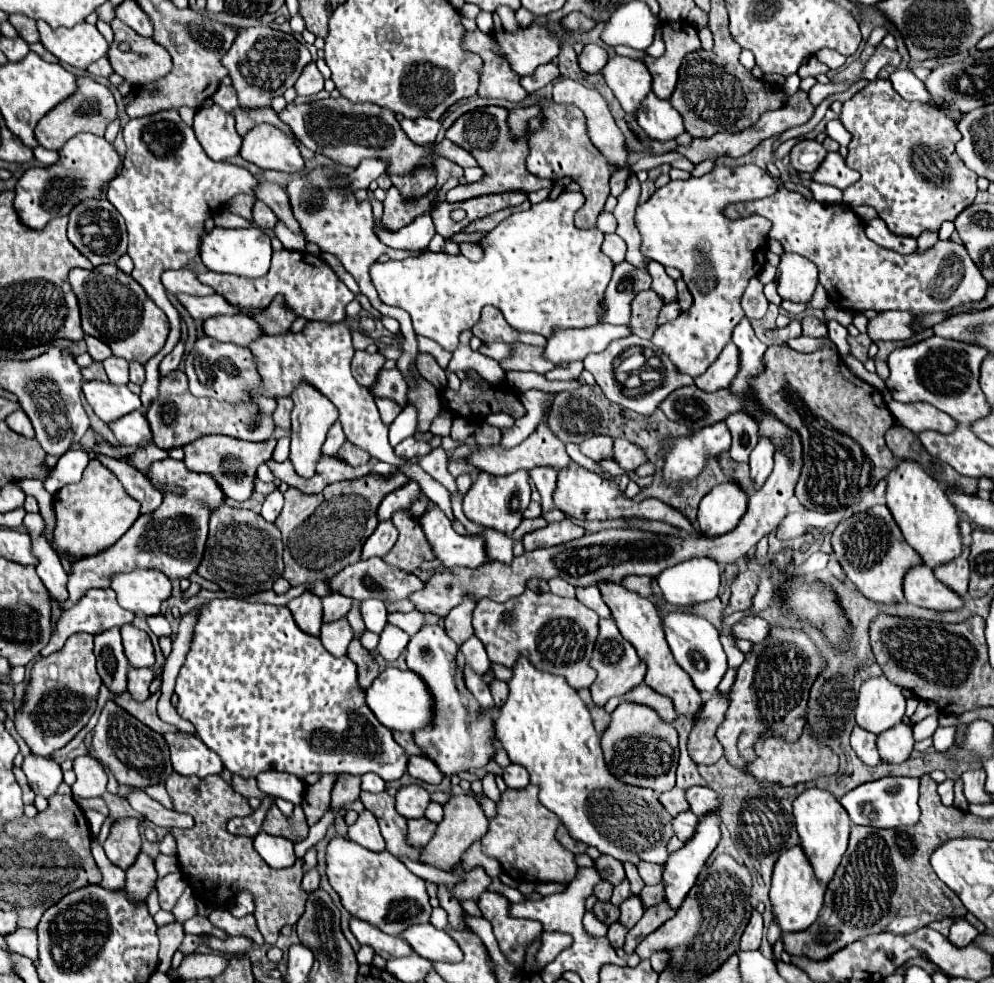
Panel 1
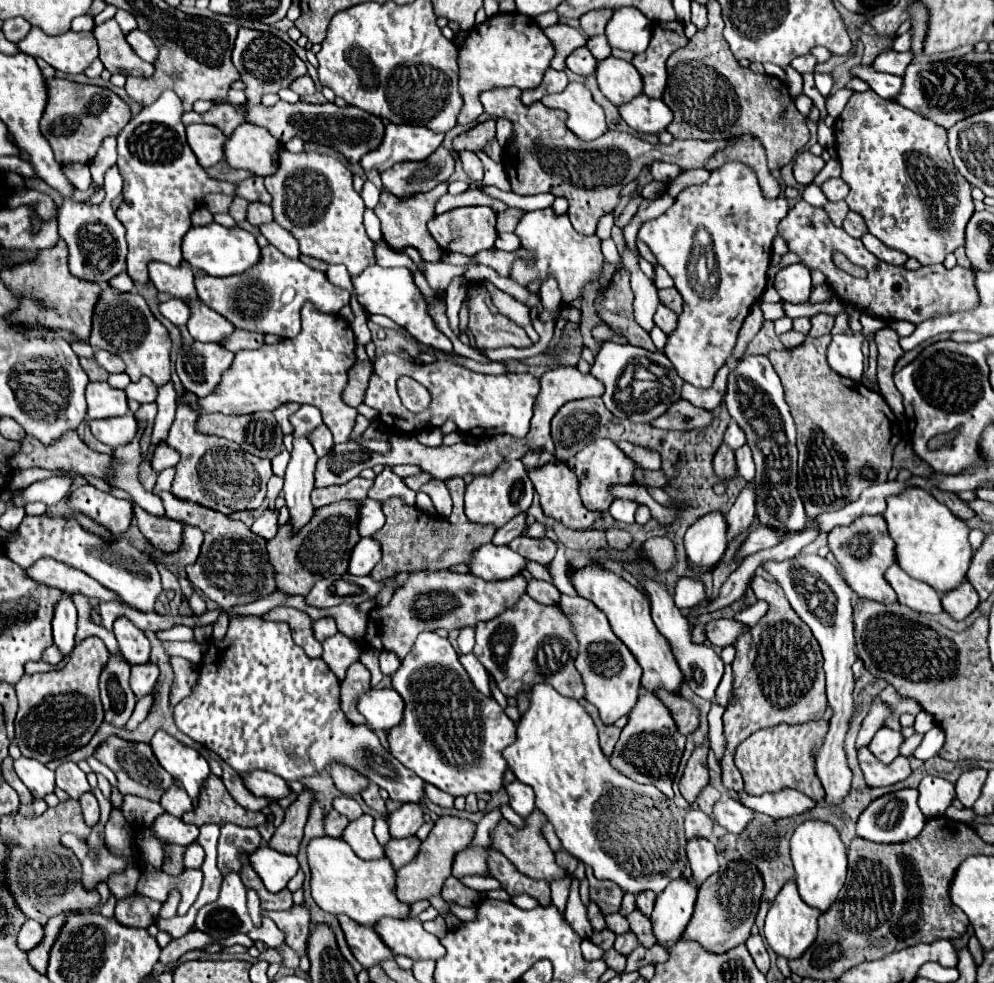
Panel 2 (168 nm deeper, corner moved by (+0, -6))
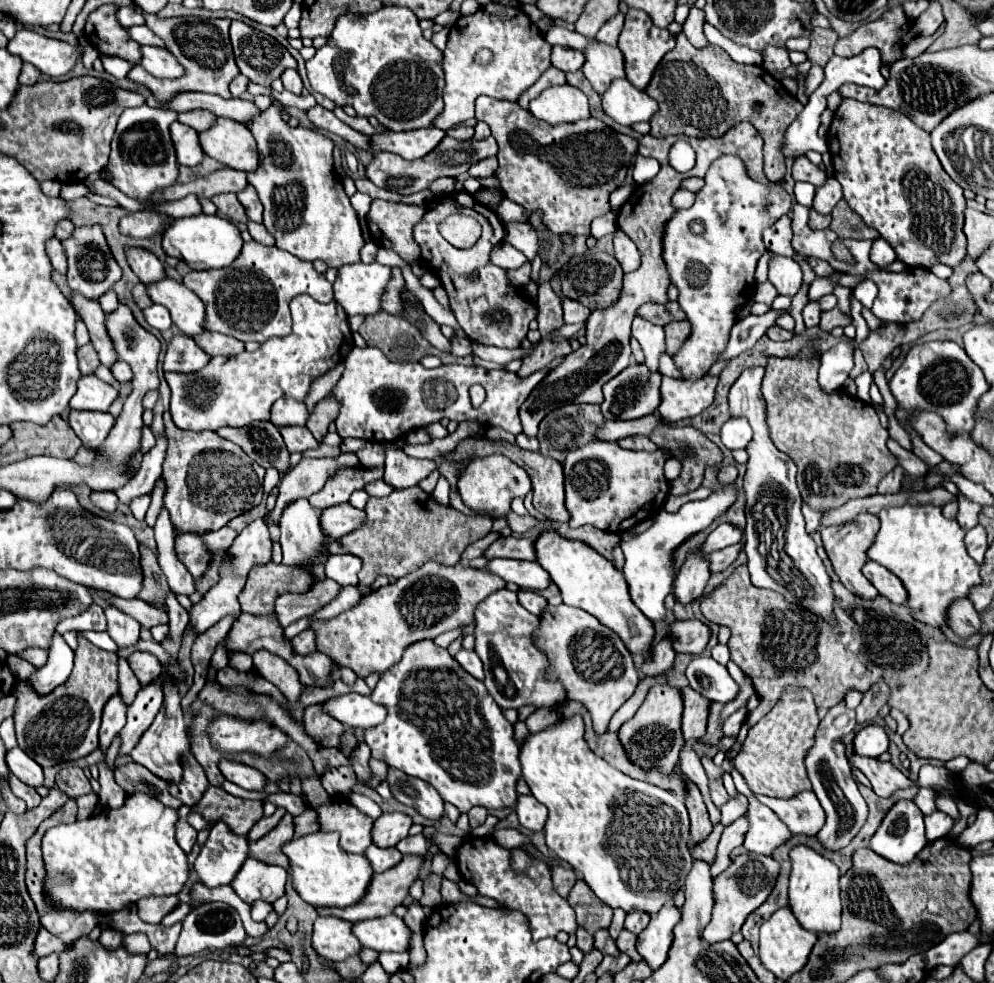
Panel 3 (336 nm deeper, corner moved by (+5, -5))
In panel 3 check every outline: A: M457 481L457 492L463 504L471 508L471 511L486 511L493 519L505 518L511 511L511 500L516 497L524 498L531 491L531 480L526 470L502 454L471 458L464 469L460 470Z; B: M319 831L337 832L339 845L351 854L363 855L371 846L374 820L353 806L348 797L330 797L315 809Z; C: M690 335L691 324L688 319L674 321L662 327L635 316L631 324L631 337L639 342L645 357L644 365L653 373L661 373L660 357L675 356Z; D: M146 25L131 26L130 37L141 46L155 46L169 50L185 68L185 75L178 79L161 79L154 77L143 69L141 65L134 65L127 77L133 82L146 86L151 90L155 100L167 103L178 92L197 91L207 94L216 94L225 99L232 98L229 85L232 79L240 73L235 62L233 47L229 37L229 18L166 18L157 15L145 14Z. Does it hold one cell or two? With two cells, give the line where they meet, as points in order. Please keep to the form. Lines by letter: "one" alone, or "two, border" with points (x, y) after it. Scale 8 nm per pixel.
A: one
B: one
C: two, border (663, 327), (665, 341), (667, 354)
D: two, border (145, 25), (165, 43), (167, 48)

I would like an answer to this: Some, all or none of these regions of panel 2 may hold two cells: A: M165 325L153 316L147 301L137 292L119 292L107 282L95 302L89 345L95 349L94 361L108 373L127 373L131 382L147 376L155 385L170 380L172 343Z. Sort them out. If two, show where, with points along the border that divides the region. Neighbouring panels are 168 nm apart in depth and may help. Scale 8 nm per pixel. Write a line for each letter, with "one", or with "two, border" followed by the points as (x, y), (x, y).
A: two, border (96, 350), (105, 349), (116, 355), (122, 361), (124, 371)

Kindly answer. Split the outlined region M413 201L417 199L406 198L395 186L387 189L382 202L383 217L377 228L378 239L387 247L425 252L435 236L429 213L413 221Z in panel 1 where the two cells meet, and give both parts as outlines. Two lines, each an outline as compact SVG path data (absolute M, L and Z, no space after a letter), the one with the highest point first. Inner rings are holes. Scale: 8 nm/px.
M392 186L387 189L383 204L381 224L386 231L399 231L402 227L410 225L413 221L413 201L417 199L406 198L400 191Z
M429 213L417 217L410 225L399 231L386 231L382 224L378 224L377 236L387 247L393 249L418 250L425 252L435 236L436 230Z

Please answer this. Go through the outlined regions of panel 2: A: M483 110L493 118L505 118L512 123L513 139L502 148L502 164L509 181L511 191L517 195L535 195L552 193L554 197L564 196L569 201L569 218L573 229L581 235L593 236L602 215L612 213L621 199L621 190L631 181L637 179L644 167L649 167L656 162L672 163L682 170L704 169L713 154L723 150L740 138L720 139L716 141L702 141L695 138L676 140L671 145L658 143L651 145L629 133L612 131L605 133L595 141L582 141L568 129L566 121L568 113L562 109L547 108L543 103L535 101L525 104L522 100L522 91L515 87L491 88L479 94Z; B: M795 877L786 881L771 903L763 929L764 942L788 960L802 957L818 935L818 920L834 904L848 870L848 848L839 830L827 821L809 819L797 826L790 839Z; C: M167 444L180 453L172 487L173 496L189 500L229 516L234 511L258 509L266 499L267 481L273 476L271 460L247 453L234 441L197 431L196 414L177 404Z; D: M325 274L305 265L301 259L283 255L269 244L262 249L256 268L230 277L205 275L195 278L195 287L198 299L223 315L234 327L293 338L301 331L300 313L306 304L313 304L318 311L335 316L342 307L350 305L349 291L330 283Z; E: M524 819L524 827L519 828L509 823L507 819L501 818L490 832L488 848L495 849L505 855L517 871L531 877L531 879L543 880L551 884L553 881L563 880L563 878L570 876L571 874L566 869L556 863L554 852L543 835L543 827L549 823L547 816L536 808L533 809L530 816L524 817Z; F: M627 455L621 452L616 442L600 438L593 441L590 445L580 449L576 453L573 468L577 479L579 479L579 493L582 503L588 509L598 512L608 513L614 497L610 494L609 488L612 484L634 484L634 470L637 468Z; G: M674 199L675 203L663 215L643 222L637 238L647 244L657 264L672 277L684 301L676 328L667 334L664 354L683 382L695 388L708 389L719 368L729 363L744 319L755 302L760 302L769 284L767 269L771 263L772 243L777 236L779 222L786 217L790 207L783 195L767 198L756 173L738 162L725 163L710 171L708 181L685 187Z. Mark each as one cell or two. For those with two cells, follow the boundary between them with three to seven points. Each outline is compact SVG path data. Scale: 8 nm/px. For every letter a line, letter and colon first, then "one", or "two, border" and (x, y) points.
A: one
B: two, border (794, 877), (798, 894), (808, 904), (821, 912)
C: one
D: one
E: one
F: one
G: one

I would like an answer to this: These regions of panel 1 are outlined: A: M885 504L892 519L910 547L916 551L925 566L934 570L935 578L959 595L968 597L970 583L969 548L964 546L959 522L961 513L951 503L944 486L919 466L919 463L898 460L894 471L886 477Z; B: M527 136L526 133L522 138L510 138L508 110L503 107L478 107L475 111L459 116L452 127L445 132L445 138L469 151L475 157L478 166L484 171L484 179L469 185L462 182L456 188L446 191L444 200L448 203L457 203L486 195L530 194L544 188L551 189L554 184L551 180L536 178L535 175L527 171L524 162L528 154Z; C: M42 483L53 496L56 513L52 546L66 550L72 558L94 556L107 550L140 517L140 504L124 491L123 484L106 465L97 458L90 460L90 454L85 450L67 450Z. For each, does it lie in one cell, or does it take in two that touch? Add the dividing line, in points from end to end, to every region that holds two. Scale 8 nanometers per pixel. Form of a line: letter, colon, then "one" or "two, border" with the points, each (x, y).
A: two, border (964, 546), (957, 557), (933, 569)
B: one
C: two, border (89, 459), (81, 473), (81, 477), (77, 481), (63, 486), (53, 496)

